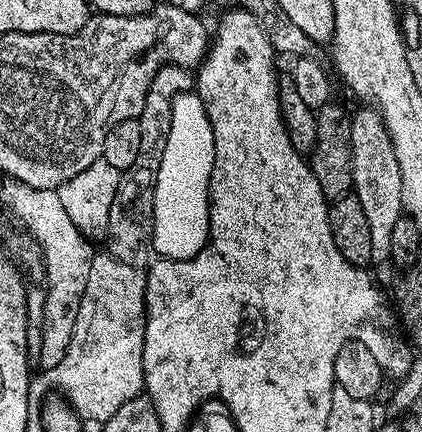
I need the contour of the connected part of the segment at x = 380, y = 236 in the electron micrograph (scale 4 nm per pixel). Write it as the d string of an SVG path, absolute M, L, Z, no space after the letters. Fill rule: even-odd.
M373 107L353 110L350 119L350 138L352 139L352 194L364 207L368 219L369 238L371 239L371 262L389 262L392 229L403 217L402 180L400 163L396 163L396 147L388 135L388 127L381 113Z

